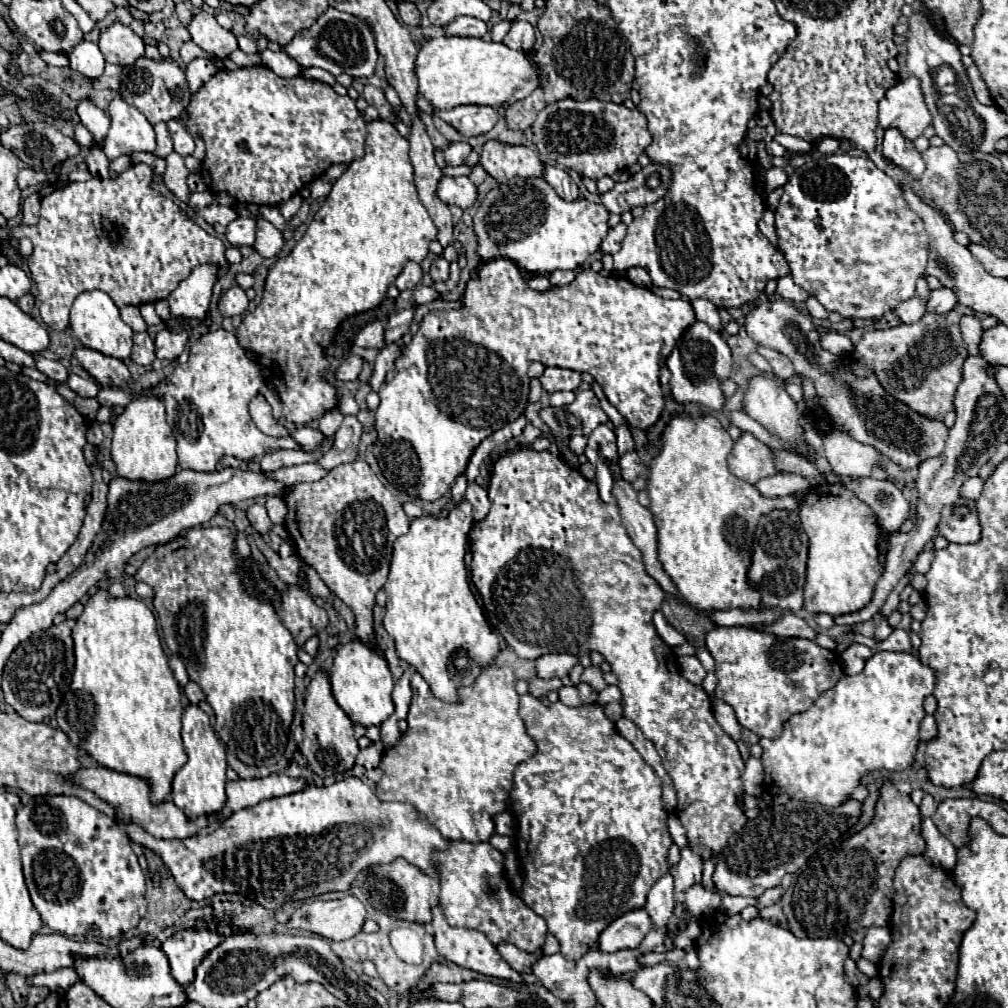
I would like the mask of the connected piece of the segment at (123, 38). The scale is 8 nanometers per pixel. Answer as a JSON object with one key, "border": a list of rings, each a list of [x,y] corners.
{"border":[[[113,22],[109,28],[101,30],[99,48],[107,62],[125,66],[125,64],[133,64],[133,60],[143,56],[145,42],[129,26],[121,22]]]}

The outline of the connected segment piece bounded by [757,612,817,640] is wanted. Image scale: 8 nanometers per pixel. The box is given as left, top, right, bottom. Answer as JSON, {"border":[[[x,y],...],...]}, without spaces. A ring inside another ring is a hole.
{"border":[[[787,612],[773,626],[757,626],[757,628],[777,634],[777,636],[797,636],[797,638],[807,638],[807,640],[813,640],[817,636],[817,632],[805,620],[797,618],[793,612]]]}

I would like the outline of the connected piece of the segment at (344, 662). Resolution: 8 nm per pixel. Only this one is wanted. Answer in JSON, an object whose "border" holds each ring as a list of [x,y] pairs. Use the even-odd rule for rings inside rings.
{"border":[[[351,640],[349,644],[343,644],[337,650],[333,668],[331,668],[331,688],[337,704],[345,710],[345,714],[363,726],[379,726],[383,720],[387,720],[395,706],[391,700],[391,692],[395,686],[393,674],[387,666],[387,660],[383,654],[379,654],[373,646],[361,642],[361,640]]]}

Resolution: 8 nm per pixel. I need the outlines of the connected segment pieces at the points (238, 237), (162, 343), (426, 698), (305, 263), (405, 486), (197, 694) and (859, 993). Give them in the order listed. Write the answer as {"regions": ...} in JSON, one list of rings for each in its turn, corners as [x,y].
{"regions":[[[[237,218],[227,226],[227,240],[233,246],[253,246],[257,224],[253,218]]],[[[163,328],[155,338],[157,358],[177,360],[185,350],[189,336],[191,336],[191,328],[183,328],[181,332],[171,332],[169,328]]],[[[489,664],[471,686],[457,690],[459,702],[455,704],[437,700],[417,672],[411,688],[409,728],[393,748],[385,750],[379,764],[383,778],[375,794],[381,802],[413,804],[447,840],[487,842],[495,834],[493,816],[507,806],[517,764],[537,750],[517,714],[515,674],[507,666]]],[[[391,120],[369,122],[363,158],[353,160],[333,184],[325,204],[313,216],[307,232],[291,250],[289,262],[287,258],[281,258],[273,264],[265,282],[261,304],[245,316],[237,330],[239,344],[257,354],[257,364],[265,376],[265,382],[279,394],[283,402],[283,416],[289,422],[313,422],[337,406],[337,390],[321,378],[321,372],[325,372],[329,366],[323,348],[331,344],[335,328],[347,316],[375,308],[385,298],[389,284],[403,270],[405,262],[421,262],[429,254],[429,244],[435,240],[435,236],[437,226],[421,204],[413,182],[409,142],[397,132]]],[[[509,258],[483,262],[477,276],[467,282],[461,302],[461,308],[432,310],[424,316],[411,342],[401,346],[395,368],[387,374],[379,390],[381,404],[375,410],[379,440],[373,444],[373,454],[383,476],[397,490],[431,502],[441,498],[453,480],[465,472],[481,440],[525,412],[529,394],[527,368],[533,360],[545,366],[589,372],[603,388],[607,400],[631,426],[641,430],[653,426],[663,410],[659,370],[681,332],[695,322],[693,308],[687,300],[665,300],[647,288],[635,286],[627,278],[621,288],[617,278],[605,278],[591,268],[577,272],[575,280],[565,286],[551,286],[545,292],[531,290],[521,268]]],[[[189,682],[189,684],[185,686],[185,694],[187,694],[187,698],[189,698],[191,704],[199,704],[201,700],[205,700],[205,694],[201,692],[201,688],[199,688],[195,682]]],[[[871,978],[865,986],[855,988],[855,996],[857,996],[859,1000],[861,1000],[861,998],[865,998],[865,996],[869,996],[869,998],[877,1000],[877,998],[881,996],[881,992],[883,992],[883,986],[881,986],[881,980],[879,980],[879,978]]]]}

